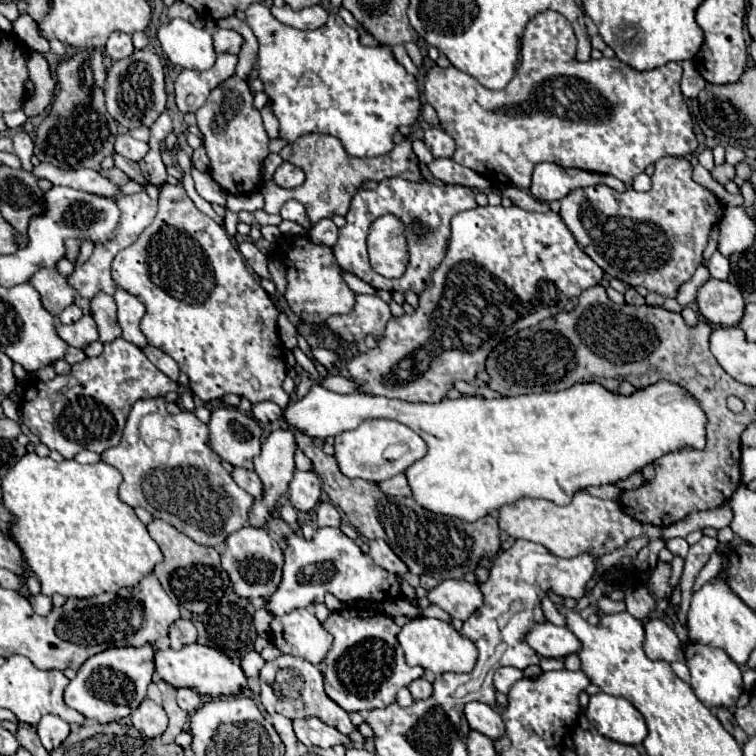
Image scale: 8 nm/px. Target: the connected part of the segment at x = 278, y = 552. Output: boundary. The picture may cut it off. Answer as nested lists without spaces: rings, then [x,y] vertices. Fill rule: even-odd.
[[[244,526],[226,540],[226,550],[222,554],[222,568],[228,572],[234,592],[242,598],[270,596],[282,580],[282,564],[284,564],[282,546],[280,542],[272,540],[264,528]]]

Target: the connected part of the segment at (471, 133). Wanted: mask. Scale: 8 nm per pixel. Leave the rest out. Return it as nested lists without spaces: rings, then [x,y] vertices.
[[[554,10],[534,16],[522,36],[522,68],[504,90],[488,90],[476,78],[458,68],[432,66],[426,74],[424,96],[436,110],[440,126],[454,138],[454,160],[472,168],[490,182],[516,188],[530,188],[530,176],[536,164],[554,162],[562,168],[580,168],[588,172],[610,174],[632,184],[632,180],[664,156],[684,158],[696,152],[698,142],[692,132],[692,118],[680,92],[682,66],[668,62],[650,72],[638,72],[618,58],[600,58],[576,62],[576,36],[568,20]]]

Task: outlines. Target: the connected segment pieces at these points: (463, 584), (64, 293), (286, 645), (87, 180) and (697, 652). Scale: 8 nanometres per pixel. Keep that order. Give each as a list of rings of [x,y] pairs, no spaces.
[[[442,580],[428,592],[428,600],[448,612],[452,618],[468,620],[468,616],[482,606],[482,592],[478,584],[466,580]]]
[[[56,266],[54,268],[40,268],[30,284],[38,290],[44,308],[56,318],[66,306],[70,306],[76,298],[76,290],[68,284],[70,276],[62,276]]]
[[[292,610],[282,618],[272,618],[270,632],[274,646],[282,654],[300,656],[316,666],[324,660],[332,646],[332,636],[310,610]]]
[[[38,164],[32,174],[50,180],[56,186],[70,186],[76,190],[84,190],[84,192],[94,192],[94,194],[102,194],[102,196],[114,196],[118,194],[118,188],[108,182],[106,178],[102,178],[96,170],[88,170],[88,168],[78,168],[78,170],[60,170],[52,164]]]
[[[688,644],[686,646],[686,666],[690,668],[690,686],[694,694],[702,700],[704,706],[726,706],[734,708],[738,696],[742,694],[742,670],[738,664],[722,650],[704,644]]]

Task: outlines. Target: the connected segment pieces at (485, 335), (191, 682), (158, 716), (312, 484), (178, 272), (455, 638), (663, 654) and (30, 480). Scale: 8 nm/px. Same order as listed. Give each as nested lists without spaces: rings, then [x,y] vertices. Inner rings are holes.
[[[476,206],[456,214],[450,230],[446,256],[440,266],[432,270],[432,286],[418,296],[414,314],[388,320],[386,332],[378,338],[376,348],[368,348],[348,360],[348,378],[358,386],[358,392],[408,402],[440,402],[456,380],[470,382],[486,368],[488,352],[492,352],[496,344],[540,320],[556,316],[570,298],[580,296],[586,288],[596,286],[604,278],[604,270],[580,248],[562,218],[552,210],[526,212],[516,206]]]
[[[188,644],[180,650],[156,650],[154,656],[154,666],[156,674],[168,682],[174,688],[192,688],[198,694],[208,694],[212,698],[216,696],[226,696],[226,694],[236,694],[246,686],[246,676],[238,664],[232,664],[232,660],[210,646],[200,646],[200,644]]]
[[[148,698],[132,712],[130,718],[132,718],[132,726],[146,738],[160,738],[168,724],[168,716],[164,708]]]
[[[294,470],[292,482],[288,486],[288,496],[294,508],[302,512],[310,512],[320,500],[320,478],[314,472]]]
[[[162,186],[160,188],[160,198],[158,198],[158,212],[154,222],[138,236],[138,240],[134,244],[130,244],[128,248],[124,248],[122,252],[118,252],[118,256],[112,262],[112,280],[116,282],[118,288],[134,294],[144,306],[146,306],[146,314],[140,320],[140,330],[144,332],[148,344],[164,350],[166,354],[170,354],[180,370],[190,378],[190,390],[200,398],[200,400],[220,400],[222,394],[238,394],[238,396],[246,396],[252,404],[262,402],[262,400],[270,400],[274,404],[278,404],[280,408],[286,408],[290,402],[290,396],[282,390],[282,382],[286,376],[286,364],[284,364],[284,346],[278,338],[278,310],[272,304],[270,296],[262,290],[262,286],[256,282],[256,276],[252,272],[252,268],[246,266],[246,262],[242,260],[242,254],[238,252],[238,248],[234,248],[232,240],[228,240],[228,234],[222,226],[218,226],[214,220],[210,220],[206,214],[202,214],[194,202],[188,198],[184,186]]]
[[[412,618],[398,634],[398,642],[404,648],[406,662],[410,666],[422,666],[432,670],[434,674],[444,674],[444,672],[456,672],[456,674],[468,674],[472,672],[478,652],[476,646],[472,644],[470,638],[460,636],[448,622],[436,620],[436,618]]]
[[[650,618],[644,624],[644,652],[652,660],[676,662],[684,660],[684,644],[664,618]]]
[[[26,454],[2,478],[2,504],[14,516],[14,520],[10,522],[12,540],[22,550],[26,564],[30,566],[34,576],[40,580],[42,594],[90,598],[102,592],[118,592],[124,586],[136,586],[162,560],[158,544],[150,538],[146,526],[138,520],[132,506],[124,504],[118,498],[120,482],[120,472],[104,462],[54,462],[52,458],[40,458],[38,454]]]

